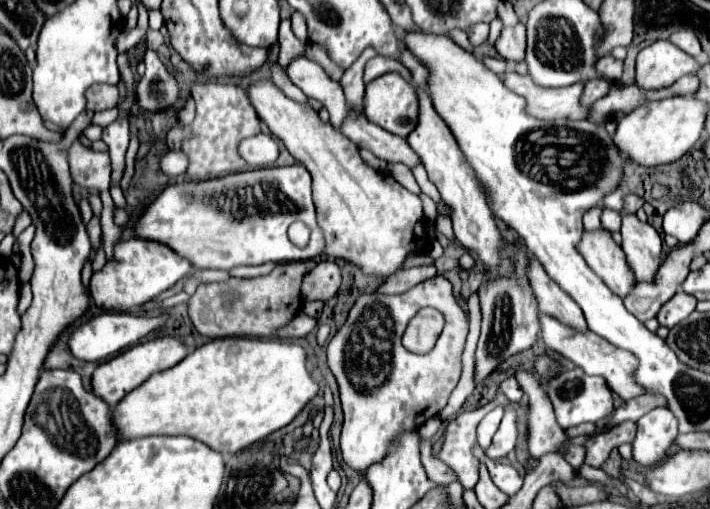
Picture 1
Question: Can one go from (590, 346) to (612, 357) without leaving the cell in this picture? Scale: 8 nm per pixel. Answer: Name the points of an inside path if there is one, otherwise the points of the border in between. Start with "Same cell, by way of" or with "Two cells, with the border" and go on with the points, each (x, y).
Same cell, by way of (606, 361)

